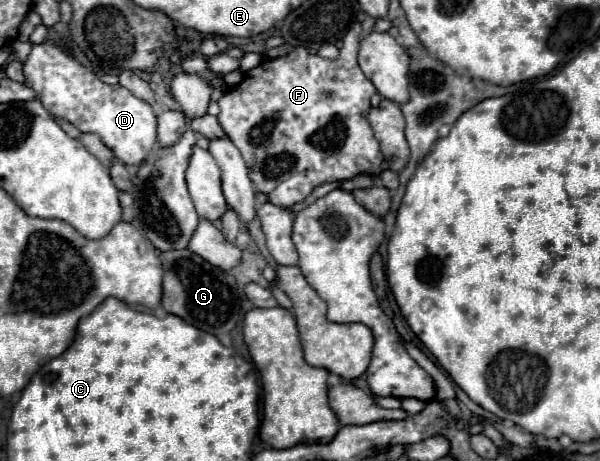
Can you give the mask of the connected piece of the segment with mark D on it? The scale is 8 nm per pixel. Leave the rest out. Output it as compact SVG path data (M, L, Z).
M52 43L34 45L24 61L26 85L32 87L42 105L56 117L70 121L76 129L96 133L124 165L140 165L156 147L156 111L130 91L114 89L100 81L88 67L66 55Z

